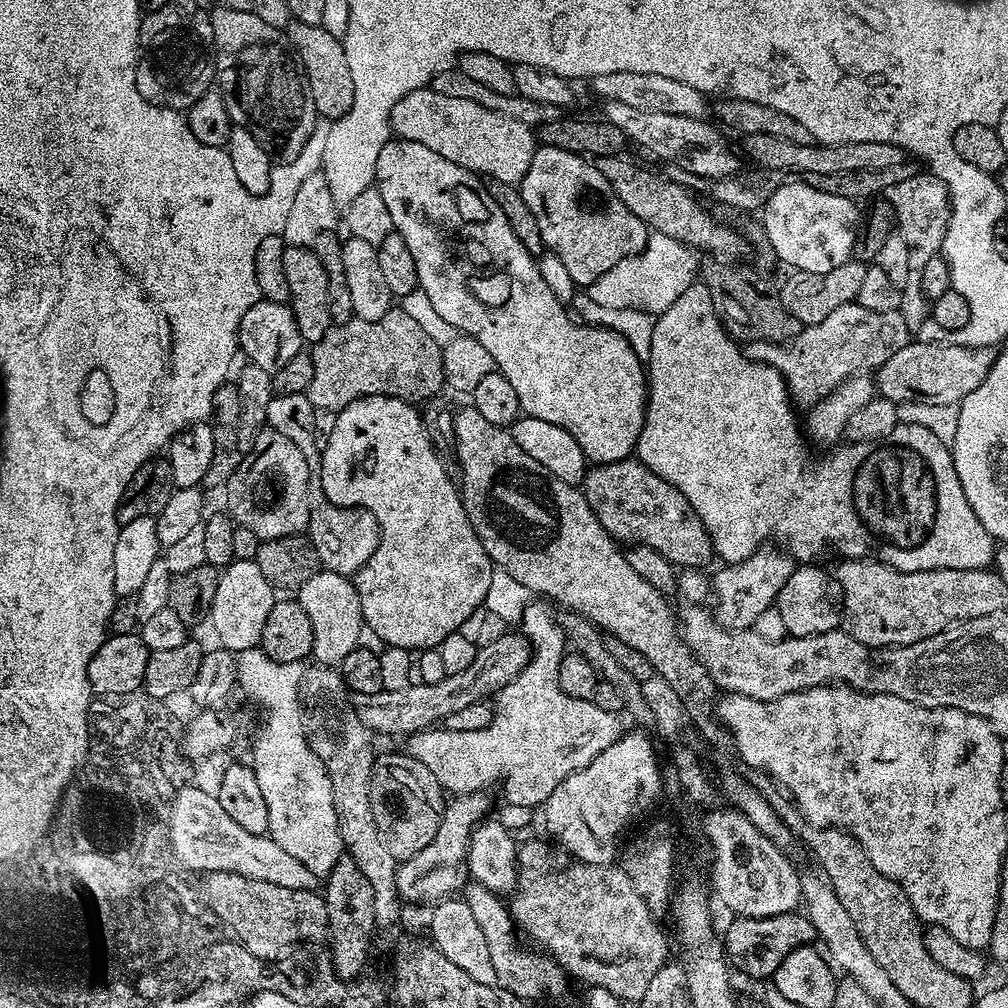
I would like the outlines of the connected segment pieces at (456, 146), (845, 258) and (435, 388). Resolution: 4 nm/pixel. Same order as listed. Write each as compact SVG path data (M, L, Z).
M431 86L406 94L392 107L390 128L401 140L422 142L422 146L430 146L434 154L442 154L442 158L467 168L481 178L491 178L503 184L519 185L526 170L530 170L530 162L538 147L537 133L529 125L508 118L506 114L486 110L486 106L478 106L478 102L448 98L445 94L436 93Z
M800 178L789 180L792 180L789 184L778 185L764 204L762 227L767 247L772 247L777 258L782 263L789 264L789 269L810 274L830 274L830 270L835 270L853 259L856 230L862 220L861 213L856 213L857 201L842 198L838 194L826 194L826 190L818 190Z
M393 310L377 320L354 318L345 324L333 324L330 330L326 330L322 342L311 345L310 355L314 362L314 378L306 395L315 408L335 413L350 406L350 402L367 396L393 396L409 402L425 402L445 387L443 347L402 310Z

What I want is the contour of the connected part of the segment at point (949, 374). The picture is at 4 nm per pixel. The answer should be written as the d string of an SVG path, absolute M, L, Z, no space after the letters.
M920 340L910 342L898 350L881 368L875 369L876 391L883 399L893 400L897 406L905 402L918 404L955 404L959 405L990 374L990 366L996 361L997 349L969 348L967 343L927 344Z

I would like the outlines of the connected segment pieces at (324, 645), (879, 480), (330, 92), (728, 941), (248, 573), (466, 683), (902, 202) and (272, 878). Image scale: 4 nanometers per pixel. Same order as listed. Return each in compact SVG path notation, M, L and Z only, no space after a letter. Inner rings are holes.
M321 570L314 574L314 578L302 582L298 599L302 610L306 610L306 618L310 618L310 626L314 626L311 659L320 666L338 666L350 650L358 647L359 631L364 625L355 583L337 572Z
M702 282L689 286L685 292L674 301L670 307L655 317L654 338L650 338L650 354L646 358L646 375L648 378L648 403L644 410L644 425L642 434L636 443L635 455L658 478L666 478L670 486L674 486L694 506L694 514L702 518L706 530L712 539L712 551L717 557L721 556L724 564L737 564L750 554L769 542L775 542L787 555L796 562L812 562L815 556L823 552L837 552L837 557L849 560L880 560L889 564L891 568L897 568L903 572L921 572L922 570L934 570L935 568L949 568L950 570L978 570L988 568L993 563L997 541L992 539L991 534L978 522L978 514L970 510L970 502L966 502L966 494L962 490L962 482L958 482L958 470L954 470L954 458L949 445L943 444L926 426L917 424L897 424L895 430L885 439L879 442L844 442L833 447L832 452L825 460L815 464L808 460L808 448L804 445L805 433L802 424L796 421L797 409L790 399L788 384L778 369L771 363L755 364L747 360L740 353L741 345L733 337L728 335L724 328L724 321L714 310L714 302L710 298L710 290Z
M292 20L286 28L286 35L292 41L304 73L308 76L308 85L314 98L317 113L329 122L335 122L341 116L347 116L354 102L354 81L350 78L350 66L346 62L344 41L337 33L327 32L323 24L307 24Z
M799 911L778 914L770 918L750 918L741 916L733 919L733 924L722 932L725 957L737 973L745 972L759 982L767 981L782 966L782 958L790 954L790 950L808 946L816 940L814 926L808 921L807 915Z
M235 559L219 573L218 590L214 590L214 602L210 625L216 631L219 647L233 654L257 647L262 638L262 626L270 618L270 610L276 605L277 593L266 582L255 560Z
M507 632L503 636L483 643L475 654L473 664L458 674L447 674L436 685L421 682L409 684L400 690L382 690L374 695L354 694L353 708L362 723L377 735L409 736L429 729L434 722L442 722L455 711L472 706L474 702L487 701L495 697L518 676L529 662L531 645L528 640L516 632Z
M917 174L890 186L886 198L896 212L898 231L902 238L906 238L906 246L910 250L910 274L902 286L898 311L902 314L909 333L916 334L930 320L930 301L922 290L922 270L926 267L926 262L937 256L944 246L948 218L952 214L948 187L936 176Z
M198 786L190 787L176 800L172 835L176 850L193 867L232 869L234 874L242 874L248 880L274 882L274 886L286 886L290 890L317 887L316 875L302 866L294 854L286 854L286 850L282 850L282 846L275 844L267 834L259 836L242 830L242 826L222 810L222 802L218 802L215 794L208 793L207 796Z

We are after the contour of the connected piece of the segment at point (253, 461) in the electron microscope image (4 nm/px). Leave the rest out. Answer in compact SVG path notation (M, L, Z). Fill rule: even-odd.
M265 427L257 434L252 448L244 457L243 464L238 466L238 470L234 470L234 474L227 482L226 511L239 527L254 530L254 534L262 542L274 538L299 536L307 533L310 522L309 490L306 458L302 455L302 450L298 450L298 446L290 442L290 438L278 434L273 428ZM248 468L257 468L260 472L280 472L280 497L273 508L256 508L256 480L248 476Z

